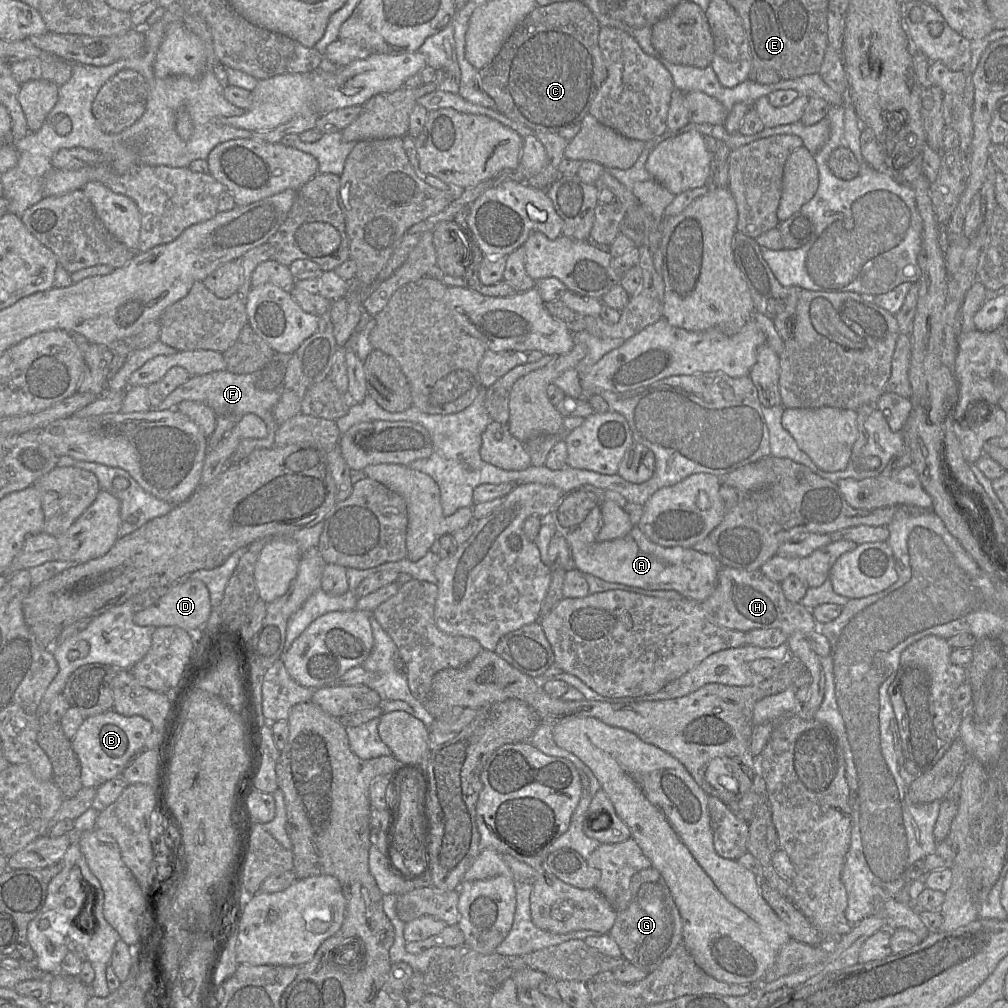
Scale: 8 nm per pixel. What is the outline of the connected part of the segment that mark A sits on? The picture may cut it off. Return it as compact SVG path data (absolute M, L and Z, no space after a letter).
M637 526L622 538L610 541L594 542L583 548L570 548L571 566L583 574L591 574L604 581L638 587L645 590L675 590L683 597L702 603L715 590L718 574L722 568L719 560L713 556L698 552L692 547L663 547L652 542Z

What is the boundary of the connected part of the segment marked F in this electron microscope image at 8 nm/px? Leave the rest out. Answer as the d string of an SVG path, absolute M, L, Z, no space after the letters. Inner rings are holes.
M227 370L216 371L209 374L191 376L185 383L171 392L158 406L153 410L167 410L177 408L178 404L184 400L191 400L205 404L213 409L217 416L227 415L235 419L240 419L248 413L258 415L266 424L268 435L265 438L247 438L243 439L237 450L232 454L228 465L236 463L243 459L256 449L272 448L275 446L275 436L279 424L274 418L273 410L281 397L281 389L265 391L257 388L256 383L260 371L249 374L237 374Z

